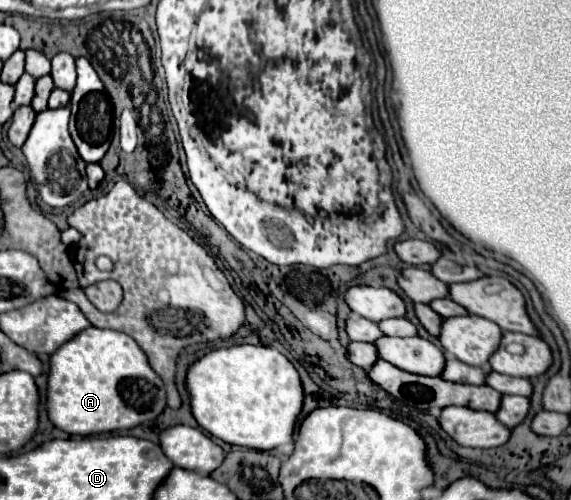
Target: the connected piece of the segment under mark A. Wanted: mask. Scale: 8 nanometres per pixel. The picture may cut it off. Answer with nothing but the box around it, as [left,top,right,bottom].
[46,328,166,436]

